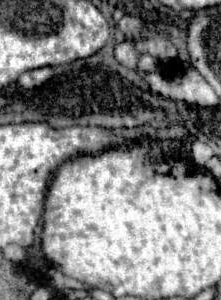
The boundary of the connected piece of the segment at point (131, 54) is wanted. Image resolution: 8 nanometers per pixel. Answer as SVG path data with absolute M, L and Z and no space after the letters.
M123 41L117 44L114 52L116 60L131 60L129 64L132 64L133 69L137 68L138 54L131 42Z

